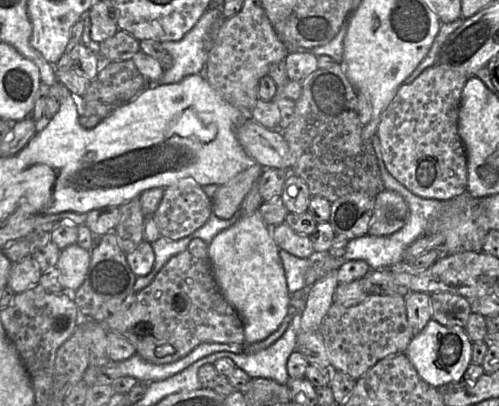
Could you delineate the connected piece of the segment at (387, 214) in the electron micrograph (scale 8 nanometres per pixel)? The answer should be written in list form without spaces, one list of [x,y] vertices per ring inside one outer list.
[[[384,189],[375,198],[369,234],[389,236],[399,231],[409,219],[409,207],[403,197]]]

